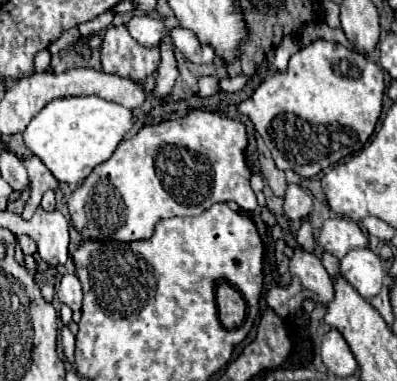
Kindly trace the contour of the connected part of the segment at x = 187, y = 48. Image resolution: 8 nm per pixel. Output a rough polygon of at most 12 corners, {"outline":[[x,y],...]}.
{"outline":[[169,30],[171,44],[197,64],[211,64],[215,52],[195,34]]}

